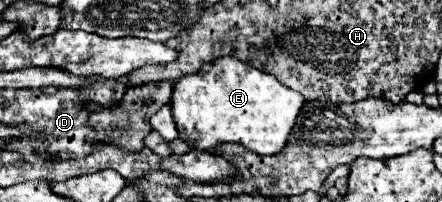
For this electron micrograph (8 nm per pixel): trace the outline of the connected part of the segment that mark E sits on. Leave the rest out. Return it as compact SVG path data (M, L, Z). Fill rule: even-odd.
M223 56L175 82L171 110L181 138L197 150L209 152L219 144L235 142L265 156L277 154L285 146L303 102L299 92L283 86L275 76L237 58Z

